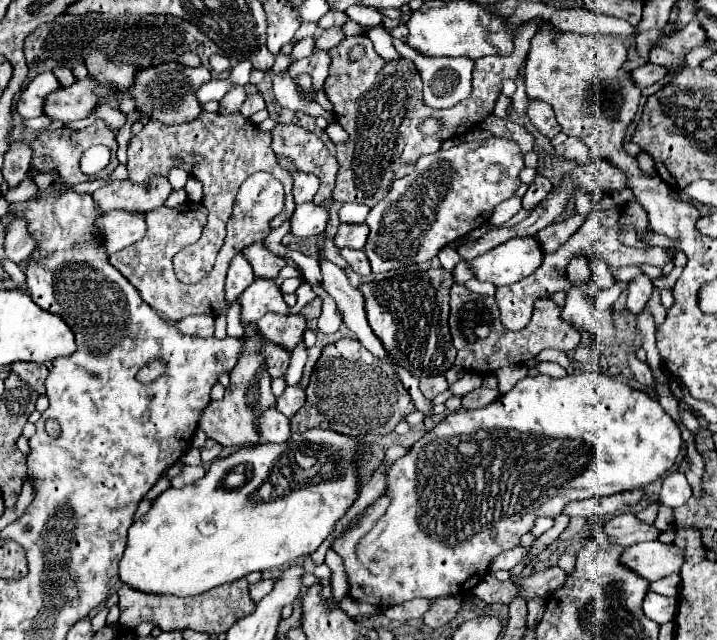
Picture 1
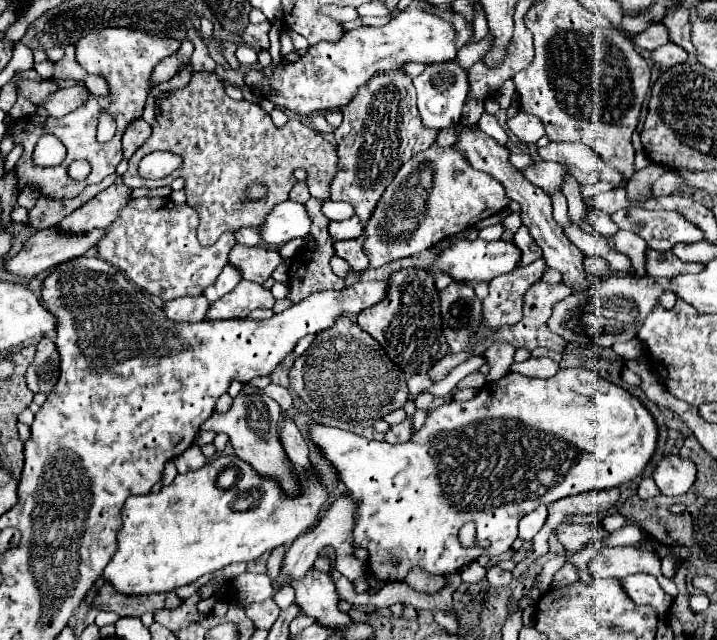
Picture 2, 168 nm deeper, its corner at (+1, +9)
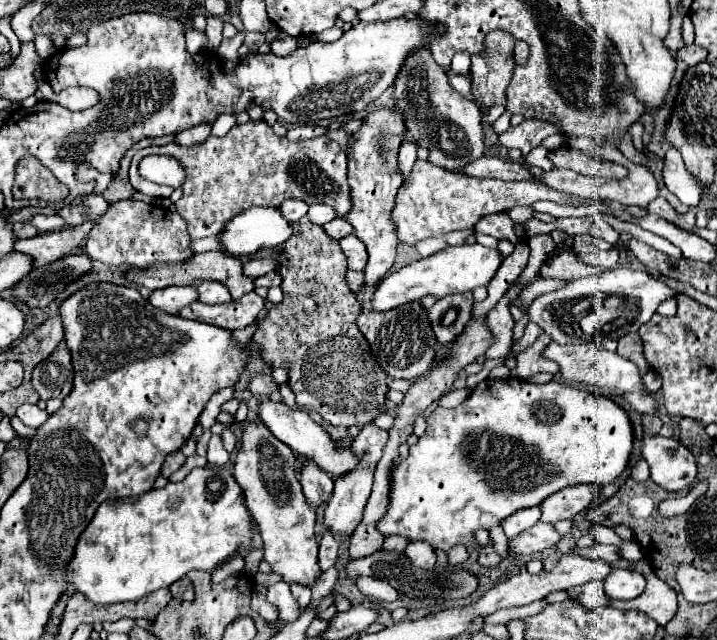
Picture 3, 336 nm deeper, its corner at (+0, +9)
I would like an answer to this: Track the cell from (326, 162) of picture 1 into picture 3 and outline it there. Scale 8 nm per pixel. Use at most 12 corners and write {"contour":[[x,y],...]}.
{"contour":[[307,217],[251,341],[301,409],[363,427],[385,403],[347,257]]}

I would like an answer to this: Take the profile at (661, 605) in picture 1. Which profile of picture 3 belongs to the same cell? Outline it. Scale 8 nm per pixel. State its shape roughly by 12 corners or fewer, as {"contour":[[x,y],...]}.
{"contour":[[613,569],[605,577],[609,599],[635,599],[645,589],[639,571]]}

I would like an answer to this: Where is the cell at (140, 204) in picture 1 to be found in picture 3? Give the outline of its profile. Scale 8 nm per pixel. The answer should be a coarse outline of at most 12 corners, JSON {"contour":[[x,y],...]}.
{"contour":[[61,229],[33,239],[15,237],[15,251],[33,267],[69,255],[91,231]]}

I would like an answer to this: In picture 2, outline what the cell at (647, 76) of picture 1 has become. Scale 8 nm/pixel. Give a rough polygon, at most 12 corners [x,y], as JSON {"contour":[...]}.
{"contour":[[674,43],[650,53],[660,67],[686,63],[688,53]]}

